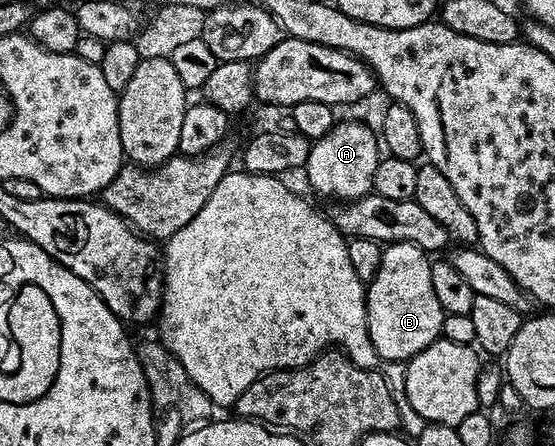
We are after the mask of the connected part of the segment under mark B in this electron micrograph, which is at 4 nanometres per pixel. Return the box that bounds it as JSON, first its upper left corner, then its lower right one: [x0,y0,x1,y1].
[365,240,447,362]

